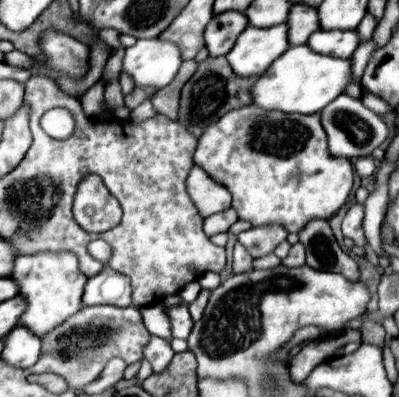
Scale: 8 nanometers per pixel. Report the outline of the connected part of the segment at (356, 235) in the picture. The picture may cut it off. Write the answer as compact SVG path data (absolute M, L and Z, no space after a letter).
M354 204L346 212L346 218L342 222L342 234L352 238L356 242L356 246L366 246L366 238L364 238L364 230L362 230L362 218L364 218L364 206Z

